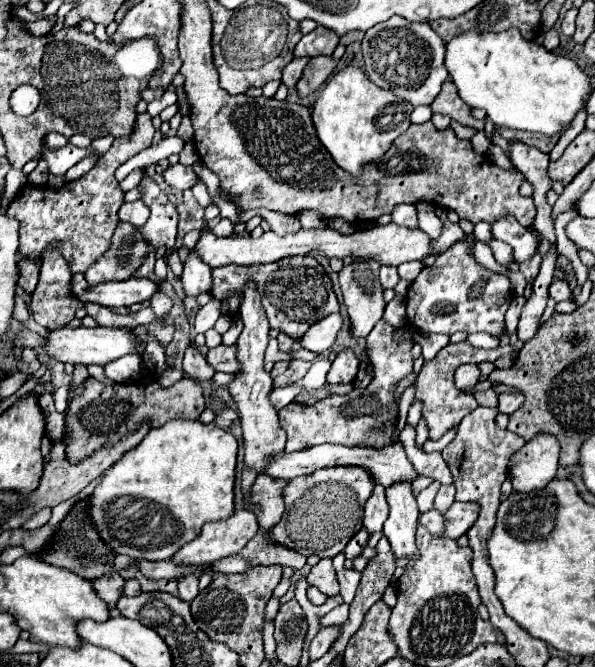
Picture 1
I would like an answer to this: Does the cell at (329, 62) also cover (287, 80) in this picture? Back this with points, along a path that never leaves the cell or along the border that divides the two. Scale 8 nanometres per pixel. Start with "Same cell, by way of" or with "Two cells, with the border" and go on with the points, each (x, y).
Two cells, with the border (295, 88), (310, 58)

